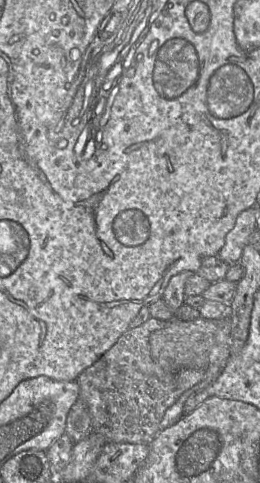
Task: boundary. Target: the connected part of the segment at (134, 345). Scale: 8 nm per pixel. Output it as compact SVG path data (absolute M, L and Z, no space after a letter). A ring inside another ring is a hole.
M150 317L143 324L128 329L108 351L94 364L81 372L77 378L80 387L79 398L88 407L92 420L92 432L103 435L107 442L149 445L160 432L160 423L166 410L185 391L204 379L205 370L203 369L165 370L152 359L149 337L152 332L166 326L167 321L169 320Z

